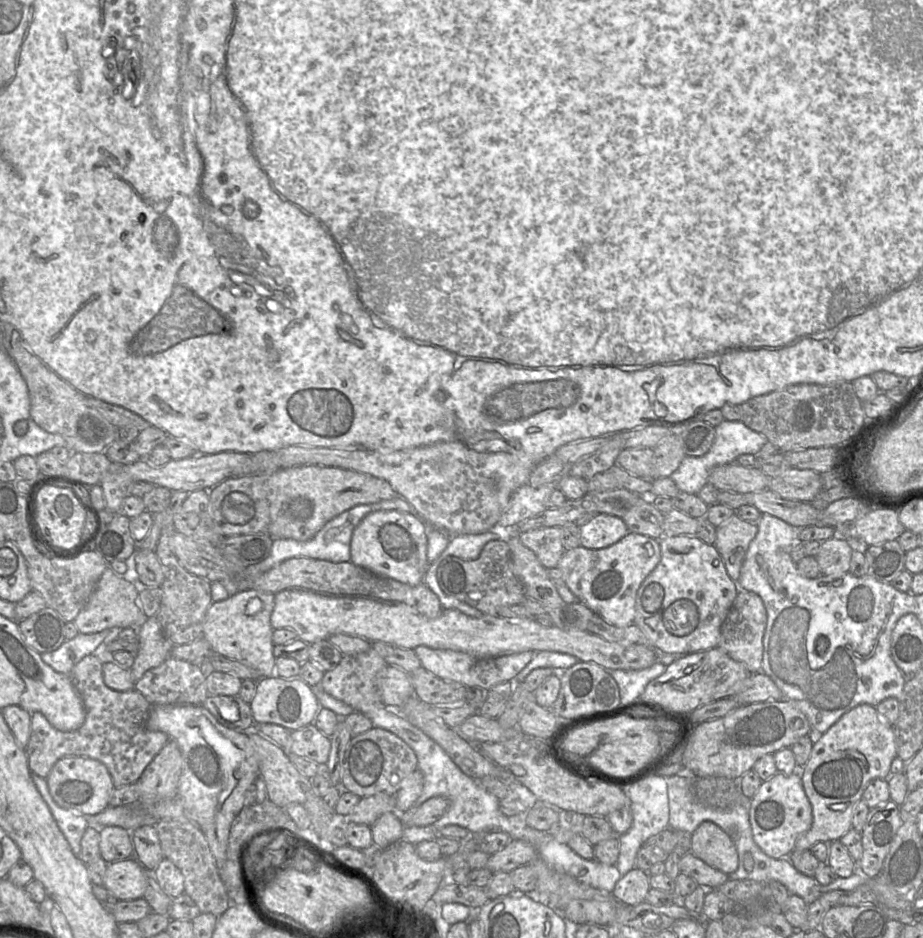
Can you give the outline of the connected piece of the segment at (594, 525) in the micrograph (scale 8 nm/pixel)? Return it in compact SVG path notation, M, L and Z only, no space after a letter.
M596 514L579 530L580 544L588 549L609 547L629 533L622 518L608 514Z

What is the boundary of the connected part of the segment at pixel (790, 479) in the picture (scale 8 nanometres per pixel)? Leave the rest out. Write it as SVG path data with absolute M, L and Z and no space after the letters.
M789 468L782 475L772 477L768 489L788 500L811 503L821 490L821 475L809 469Z

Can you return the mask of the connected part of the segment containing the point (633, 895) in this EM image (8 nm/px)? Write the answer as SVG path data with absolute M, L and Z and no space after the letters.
M634 867L618 880L611 894L621 903L637 905L645 901L650 888L648 873Z

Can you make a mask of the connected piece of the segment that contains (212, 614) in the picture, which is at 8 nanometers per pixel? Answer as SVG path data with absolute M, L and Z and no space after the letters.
M246 589L225 600L212 602L202 625L202 636L215 653L240 661L253 668L260 677L275 673L274 643L270 618L274 608L274 594L255 589Z

